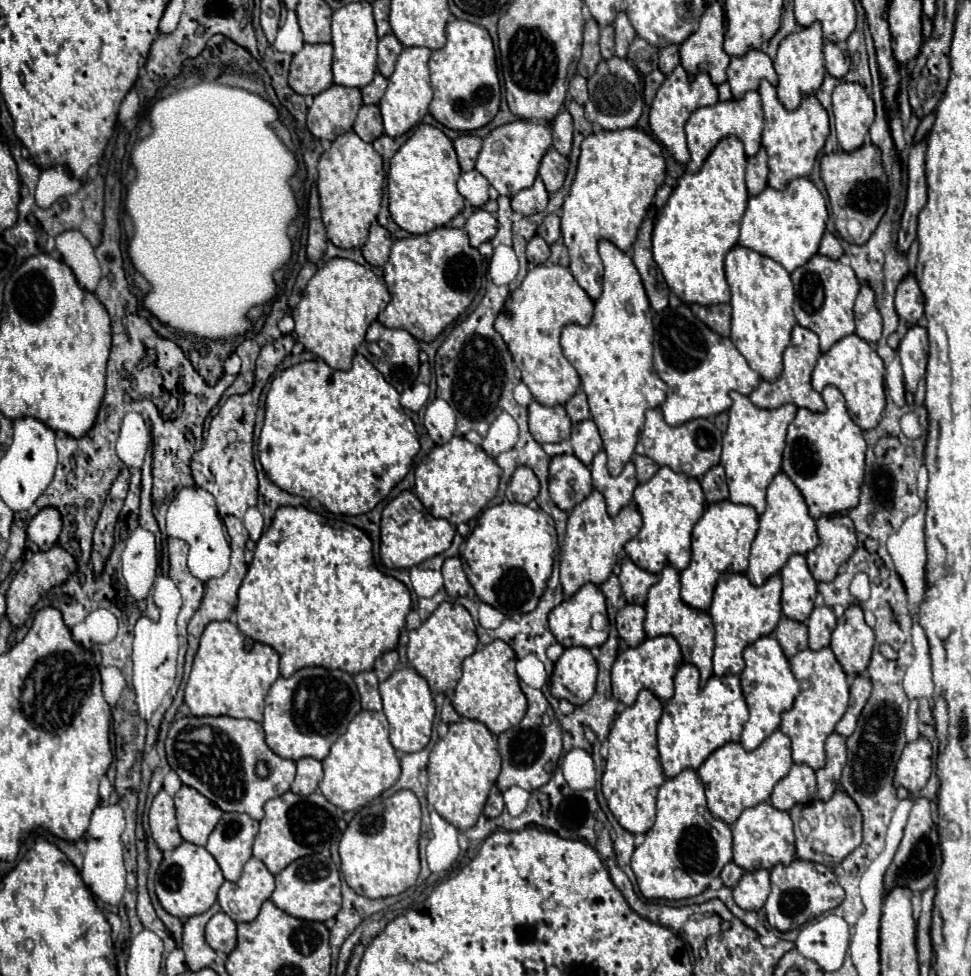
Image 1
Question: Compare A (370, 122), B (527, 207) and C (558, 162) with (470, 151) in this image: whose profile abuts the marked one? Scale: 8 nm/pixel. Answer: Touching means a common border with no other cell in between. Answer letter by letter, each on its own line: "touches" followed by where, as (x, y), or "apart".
A: apart
B: apart
C: apart

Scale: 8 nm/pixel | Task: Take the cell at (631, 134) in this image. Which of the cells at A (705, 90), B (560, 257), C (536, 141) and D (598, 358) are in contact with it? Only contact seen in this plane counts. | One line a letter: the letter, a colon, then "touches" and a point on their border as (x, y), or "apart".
A: touches (655, 138)
B: touches (567, 251)
C: apart
D: touches (602, 261)

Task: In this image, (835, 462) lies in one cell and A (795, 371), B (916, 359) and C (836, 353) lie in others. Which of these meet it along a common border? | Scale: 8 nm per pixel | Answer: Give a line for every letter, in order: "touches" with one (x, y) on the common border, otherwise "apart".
A: touches (816, 411)
B: apart
C: touches (845, 404)

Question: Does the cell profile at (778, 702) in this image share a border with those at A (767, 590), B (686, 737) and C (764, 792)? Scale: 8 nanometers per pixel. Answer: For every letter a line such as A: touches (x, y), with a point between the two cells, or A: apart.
A: touches (749, 645)
B: touches (747, 707)
C: touches (758, 745)

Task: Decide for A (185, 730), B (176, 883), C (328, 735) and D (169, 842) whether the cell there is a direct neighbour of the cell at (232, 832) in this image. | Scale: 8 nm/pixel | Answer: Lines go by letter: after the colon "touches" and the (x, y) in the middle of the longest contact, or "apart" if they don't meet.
A: touches (243, 813)
B: touches (216, 861)
C: apart
D: apart

